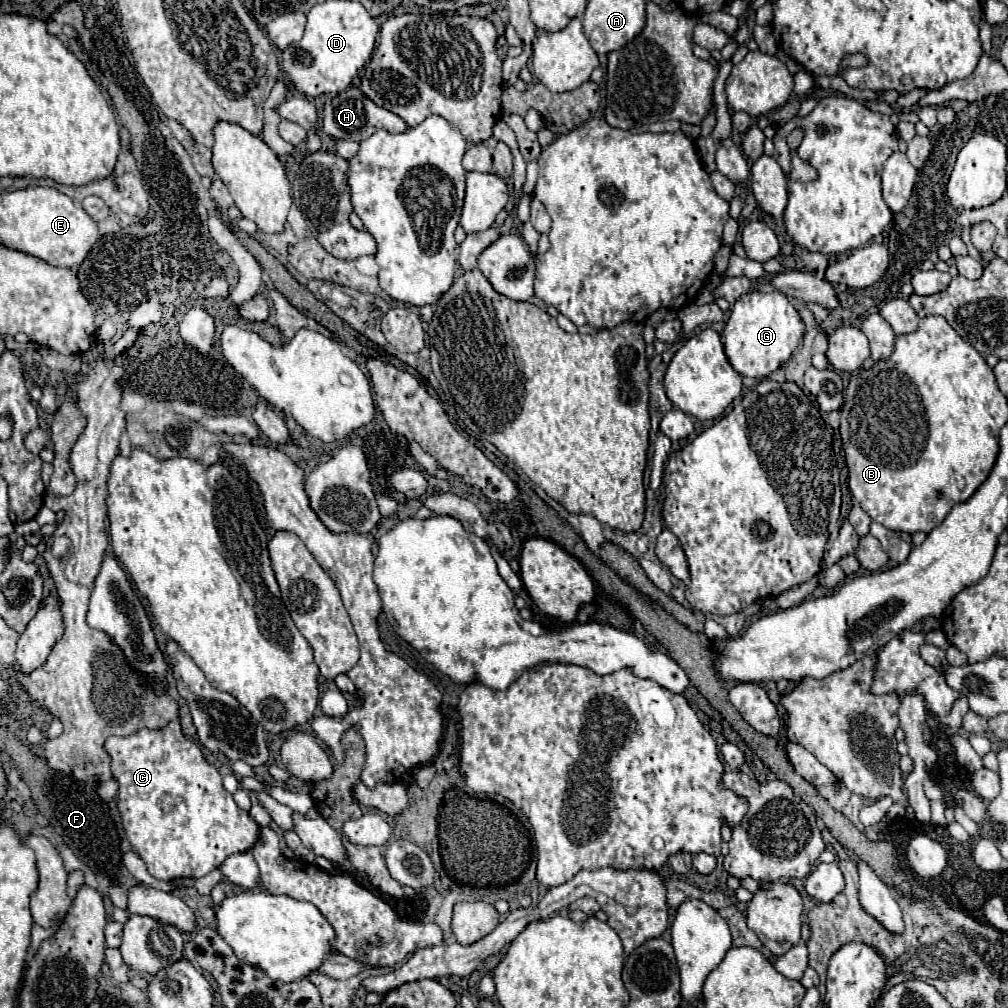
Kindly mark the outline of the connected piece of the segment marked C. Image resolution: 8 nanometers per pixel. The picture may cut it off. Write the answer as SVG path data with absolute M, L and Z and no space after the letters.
M170 723L160 731L142 729L130 737L110 737L104 747L112 757L114 779L120 783L118 809L128 841L156 879L174 881L182 877L204 877L220 867L226 857L252 849L260 839L260 825L250 817L250 813L234 803L232 793L222 787L222 775L218 769L204 759L194 741L182 735L180 723Z

